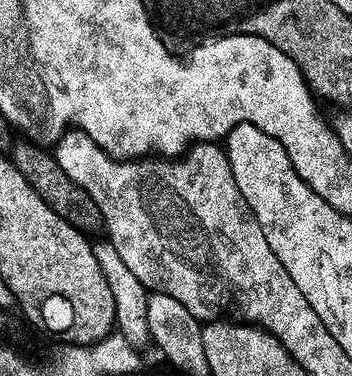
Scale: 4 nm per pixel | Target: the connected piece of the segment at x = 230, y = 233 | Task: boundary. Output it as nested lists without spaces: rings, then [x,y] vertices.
[[[74,127],[67,130],[59,138],[58,142],[54,145],[52,154],[57,164],[68,175],[69,179],[74,183],[83,184],[85,191],[93,197],[94,204],[100,209],[106,238],[113,248],[116,249],[116,253],[120,253],[120,258],[124,261],[124,265],[128,265],[128,269],[132,269],[132,273],[136,273],[138,280],[151,292],[158,292],[160,294],[167,294],[168,297],[174,297],[180,301],[181,305],[184,305],[185,309],[188,309],[188,312],[194,314],[197,319],[210,321],[215,317],[221,316],[223,313],[229,313],[234,317],[241,317],[242,303],[238,299],[238,295],[242,295],[242,291],[254,291],[254,287],[258,287],[258,283],[266,283],[266,275],[262,275],[262,271],[270,271],[270,267],[266,267],[266,263],[270,263],[270,259],[278,258],[276,257],[276,253],[272,253],[272,249],[268,245],[268,241],[264,237],[264,233],[260,229],[256,217],[244,201],[244,197],[240,193],[240,189],[230,172],[230,162],[227,161],[225,150],[217,142],[207,141],[191,144],[180,155],[173,157],[162,157],[154,160],[143,157],[136,160],[117,161],[109,157],[102,157],[101,152],[96,150],[95,146],[91,144],[88,135]]]

